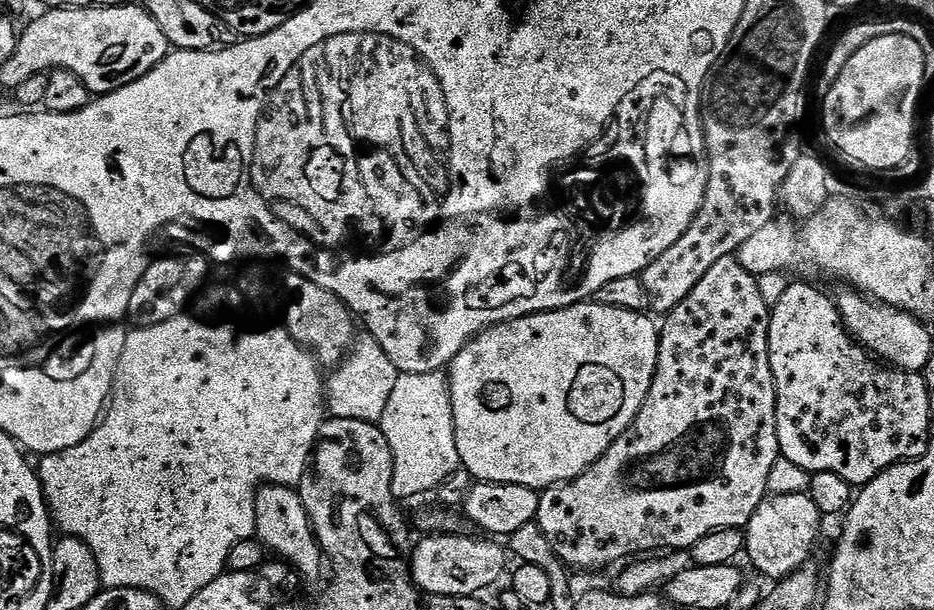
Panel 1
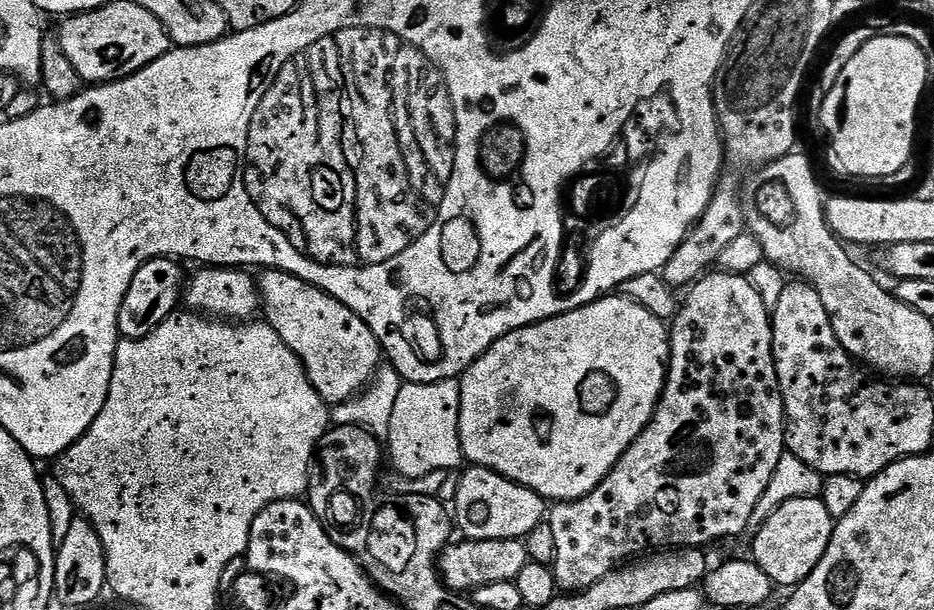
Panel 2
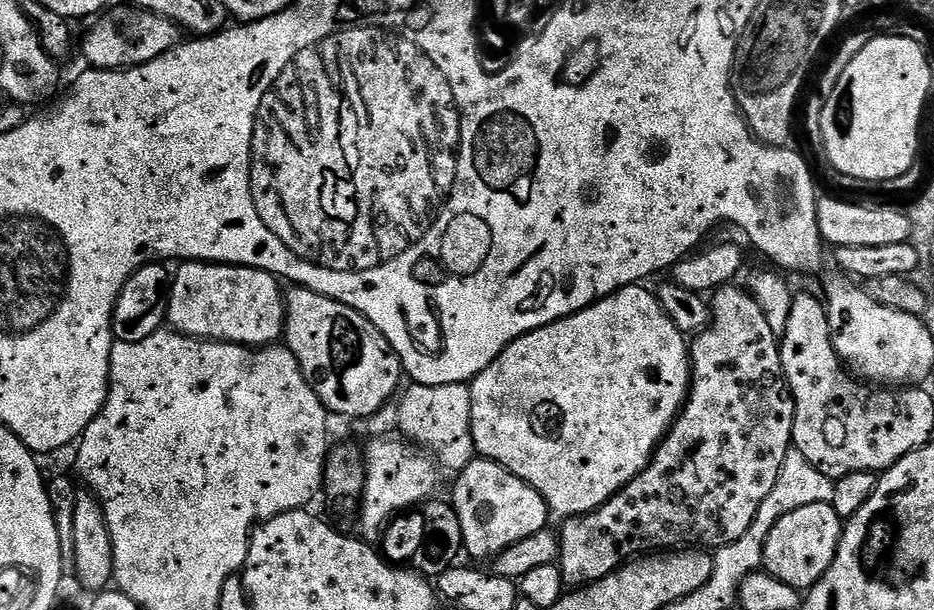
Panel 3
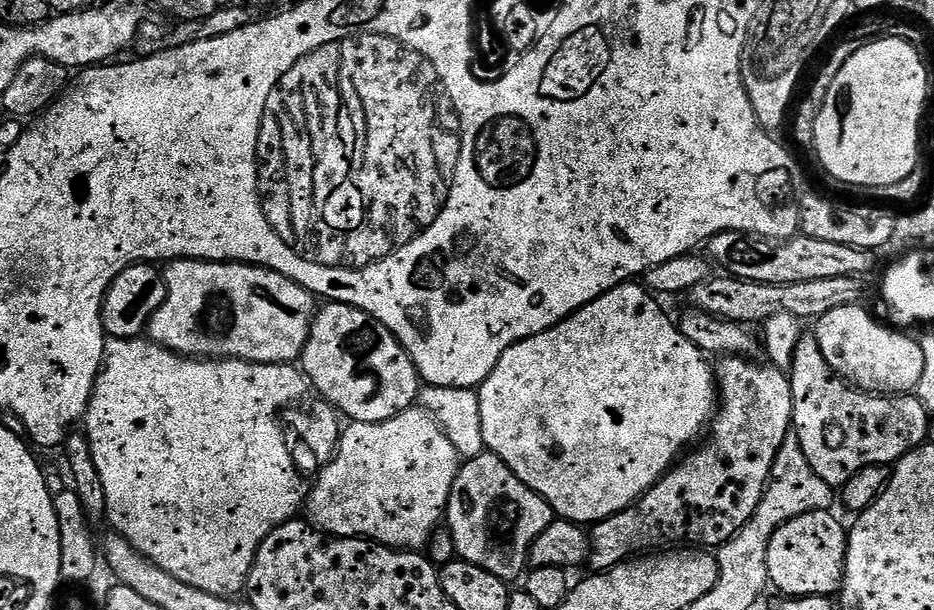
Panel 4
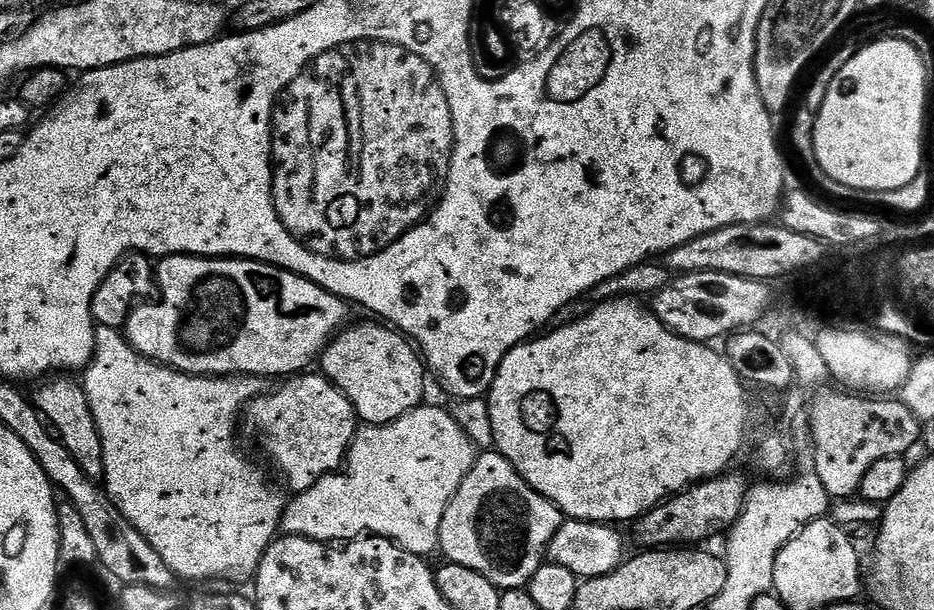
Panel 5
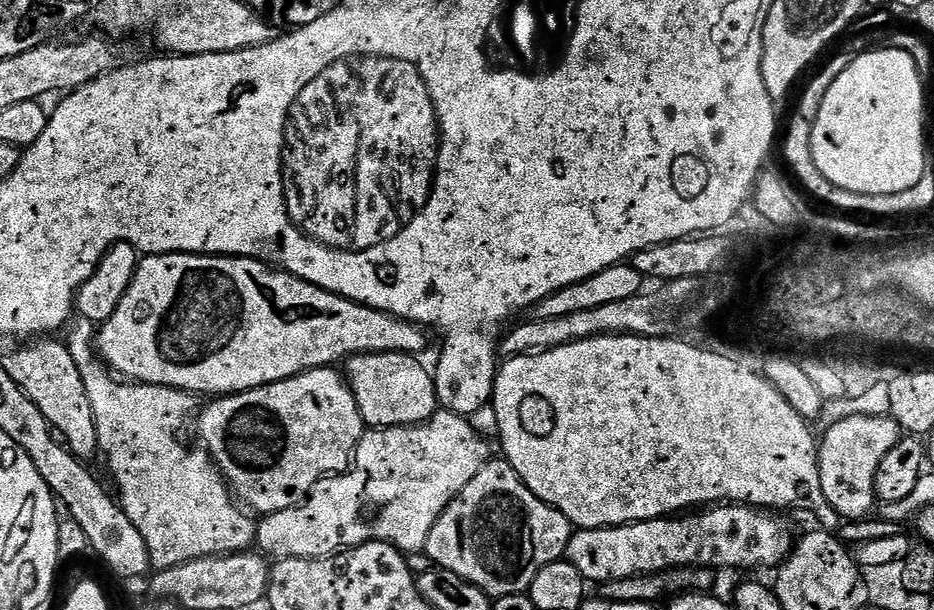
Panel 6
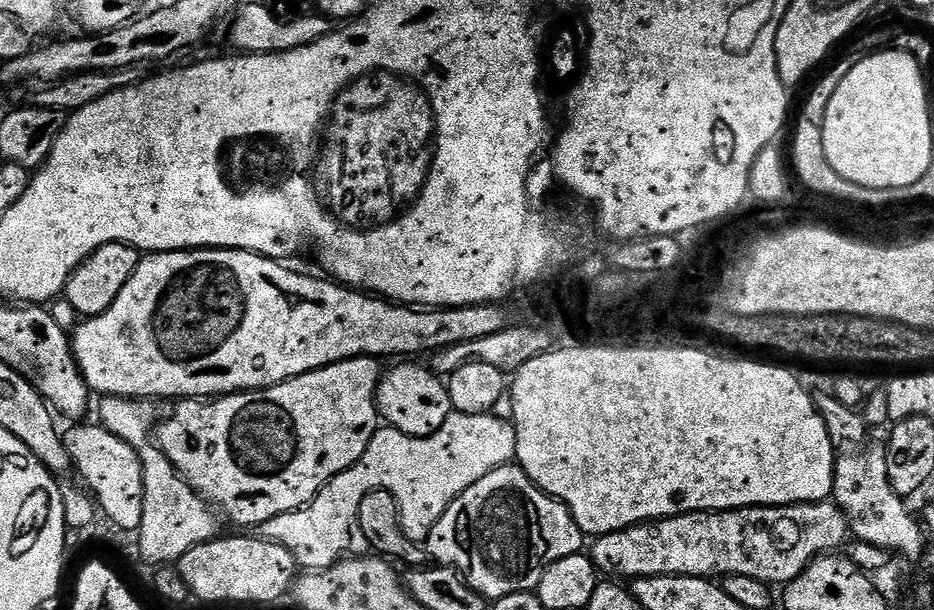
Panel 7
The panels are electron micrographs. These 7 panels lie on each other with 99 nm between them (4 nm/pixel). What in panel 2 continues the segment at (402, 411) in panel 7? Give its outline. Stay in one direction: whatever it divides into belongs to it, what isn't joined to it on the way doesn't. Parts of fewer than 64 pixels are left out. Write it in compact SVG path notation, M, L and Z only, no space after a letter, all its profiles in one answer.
M277 268L263 269L258 276L258 287L263 319L294 350L309 382L325 404L345 403L367 389L382 364L382 349L370 326L354 310L321 288Z

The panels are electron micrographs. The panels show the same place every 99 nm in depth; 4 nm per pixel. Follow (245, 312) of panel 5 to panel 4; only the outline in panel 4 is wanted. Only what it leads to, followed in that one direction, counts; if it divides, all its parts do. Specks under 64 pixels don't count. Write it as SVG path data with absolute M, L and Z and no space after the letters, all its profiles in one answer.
M173 260L163 269L168 287L166 302L152 315L147 335L163 348L180 356L206 360L245 360L259 364L290 364L299 361L318 311L317 297L301 284L254 264L213 262L211 260Z

